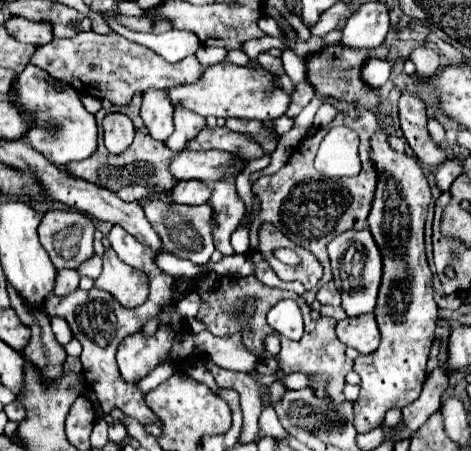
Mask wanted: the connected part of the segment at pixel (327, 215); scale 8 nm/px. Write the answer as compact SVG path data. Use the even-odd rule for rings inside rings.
M330 126L320 128L316 134L304 138L300 142L300 146L294 150L294 154L290 156L290 160L274 174L270 176L260 176L254 182L254 192L260 196L260 204L262 204L262 214L258 214L250 224L250 244L248 251L250 258L255 264L254 276L262 283L281 289L287 289L296 292L304 298L308 304L314 302L316 292L318 290L303 290L302 285L298 281L284 282L280 278L272 278L272 271L268 267L268 263L262 258L262 254L257 251L258 247L258 229L263 222L270 222L280 228L290 240L294 240L300 246L306 246L308 250L312 250L312 254L316 254L316 258L320 260L320 264L324 266L324 276L320 280L320 286L324 286L326 282L332 280L330 274L330 262L328 262L328 252L326 252L326 244L336 236L342 234L344 230L356 228L356 226L364 226L366 224L366 216L372 208L374 202L374 192L376 192L376 182L378 182L378 170L376 164L372 162L370 154L370 140L372 140L372 128L370 130L360 130L360 160L362 160L362 172L356 178L344 178L344 180L324 180L316 168L314 168L314 156L316 150L324 138L324 134L328 132Z

